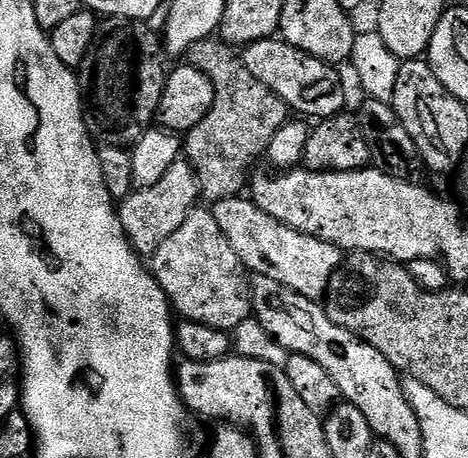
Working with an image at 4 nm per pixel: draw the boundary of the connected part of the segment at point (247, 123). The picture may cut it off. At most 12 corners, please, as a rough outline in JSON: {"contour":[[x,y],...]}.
{"contour":[[220,38],[188,66],[213,88],[183,155],[200,198],[236,196],[289,106]]}

